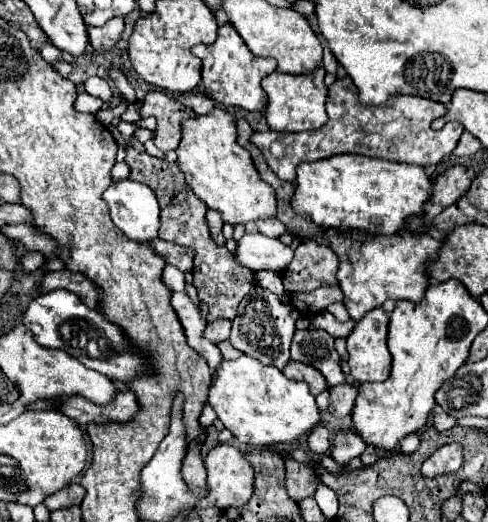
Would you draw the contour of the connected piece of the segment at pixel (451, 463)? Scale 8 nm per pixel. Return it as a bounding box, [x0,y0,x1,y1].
[421,442,463,478]

